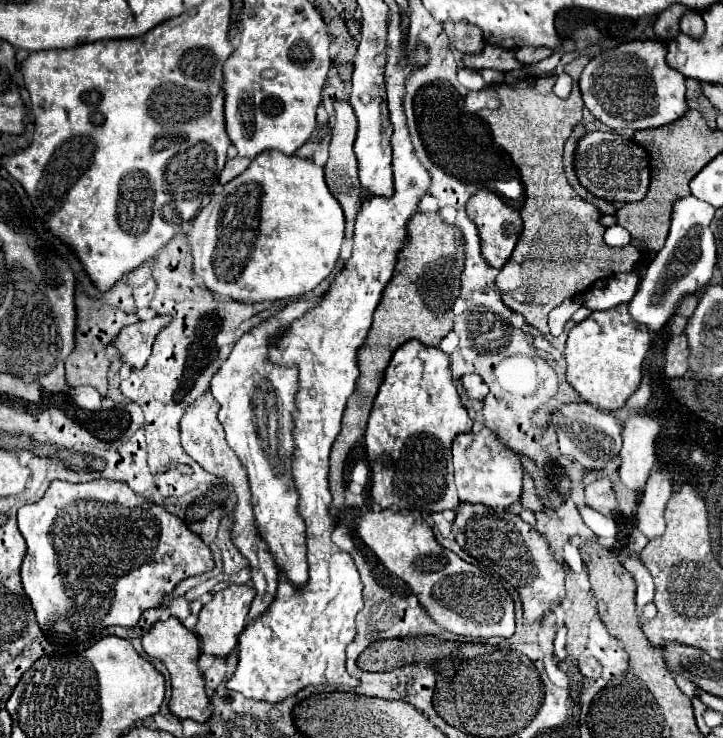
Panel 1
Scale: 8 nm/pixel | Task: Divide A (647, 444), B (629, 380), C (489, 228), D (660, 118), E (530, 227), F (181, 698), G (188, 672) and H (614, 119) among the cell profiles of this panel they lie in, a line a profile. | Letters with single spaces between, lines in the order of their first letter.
A
B
C
D H
E
F G

